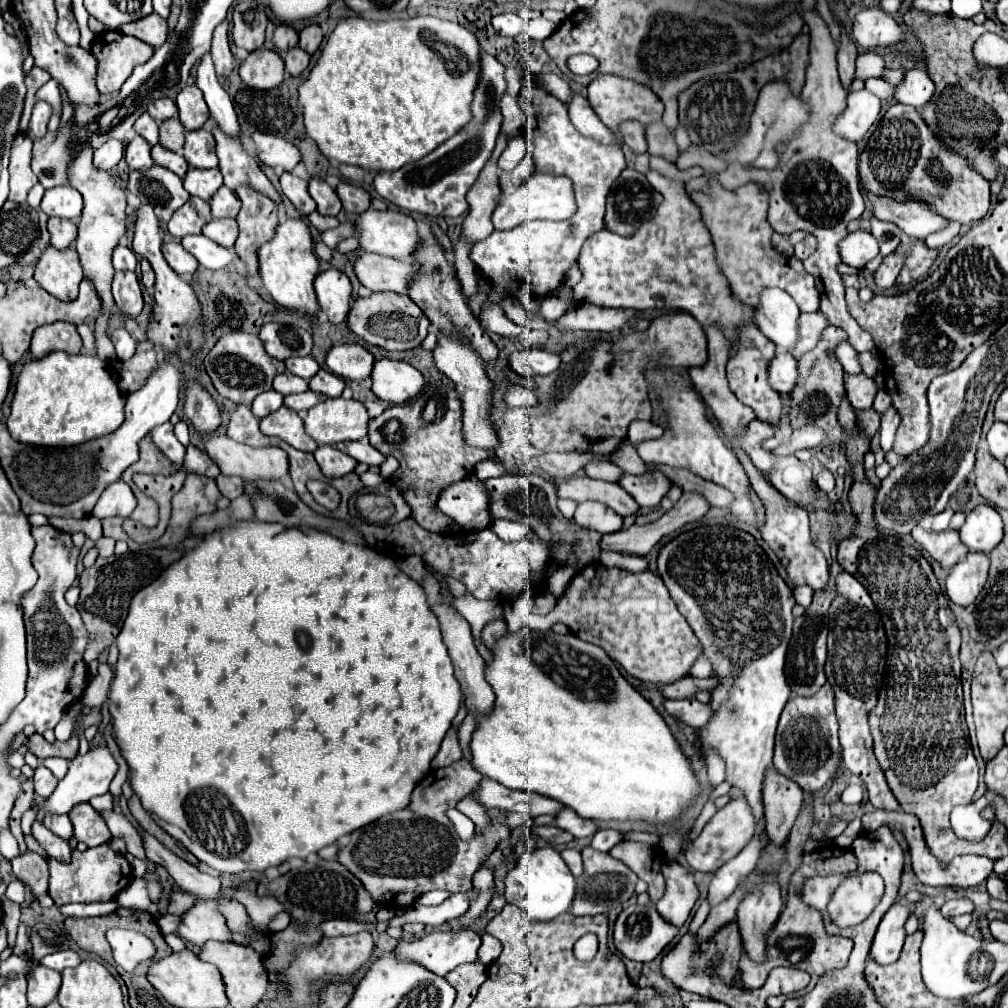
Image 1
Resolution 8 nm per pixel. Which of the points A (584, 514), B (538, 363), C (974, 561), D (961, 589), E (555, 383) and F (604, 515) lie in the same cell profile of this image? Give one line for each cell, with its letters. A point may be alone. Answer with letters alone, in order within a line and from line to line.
A F
B
C D
E

